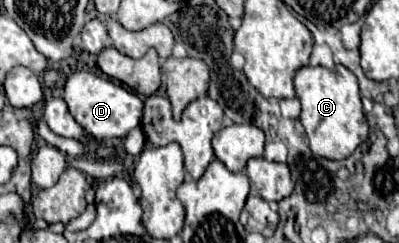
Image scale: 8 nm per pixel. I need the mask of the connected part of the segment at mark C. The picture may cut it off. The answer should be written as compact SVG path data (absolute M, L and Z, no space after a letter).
M336 64L334 68L304 66L298 70L294 86L296 96L302 104L300 122L310 140L310 150L316 156L328 160L344 160L368 138L368 122L362 112L358 82L348 68L340 64Z

